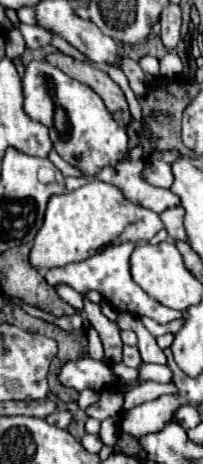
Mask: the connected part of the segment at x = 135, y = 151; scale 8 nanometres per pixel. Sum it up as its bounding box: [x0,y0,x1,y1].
[97,144,181,214]

